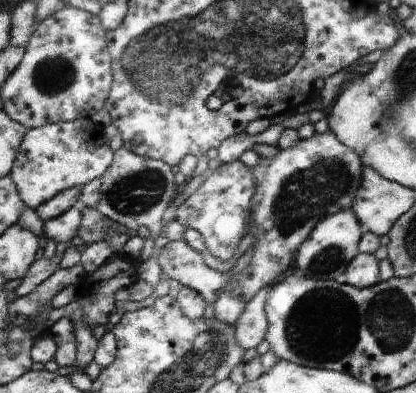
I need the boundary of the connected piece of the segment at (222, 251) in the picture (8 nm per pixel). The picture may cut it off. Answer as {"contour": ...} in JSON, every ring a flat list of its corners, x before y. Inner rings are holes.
{"contour":[[240,162,220,164,216,172,208,172,200,186,196,186,190,196,176,208,176,222,184,230,194,230,200,234,204,248,208,248,218,260,234,258,234,246,244,238,244,226,254,200,254,172]]}

